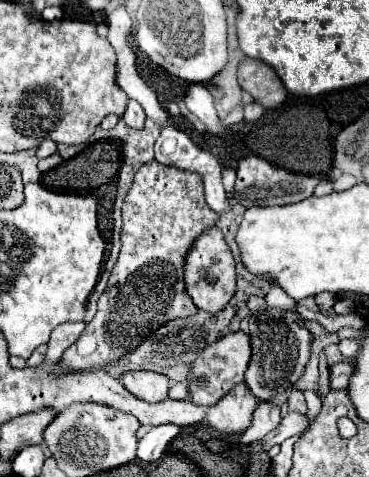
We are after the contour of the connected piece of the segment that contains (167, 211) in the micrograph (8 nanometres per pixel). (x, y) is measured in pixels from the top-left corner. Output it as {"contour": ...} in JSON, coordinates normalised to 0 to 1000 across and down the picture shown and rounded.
{"contour":[[[420,333],[388,346],[333,426],[328,526],[290,606],[268,623],[268,648],[220,706],[176,736],[160,774],[285,769],[371,727],[393,702],[442,677],[528,660],[534,644],[496,593],[496,551],[534,493],[577,476],[588,459],[588,447],[556,426],[550,379],[534,363],[453,350]]]}

